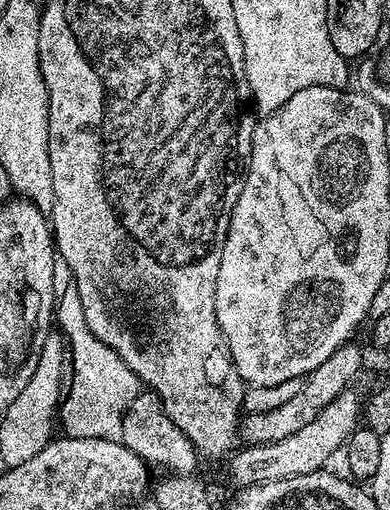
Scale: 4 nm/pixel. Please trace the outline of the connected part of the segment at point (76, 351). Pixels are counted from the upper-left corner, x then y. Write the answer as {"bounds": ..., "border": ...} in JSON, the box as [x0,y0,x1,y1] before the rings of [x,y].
{"bounds":[55,280,143,441],"border":[[[68,280],[62,293],[60,290],[55,307],[55,319],[67,342],[67,356],[74,362],[71,391],[64,395],[59,408],[59,427],[68,437],[95,437],[103,441],[118,441],[123,433],[123,417],[127,405],[139,397],[143,384],[137,374],[129,368],[103,341],[91,333],[83,303],[79,298],[76,280]]]}

